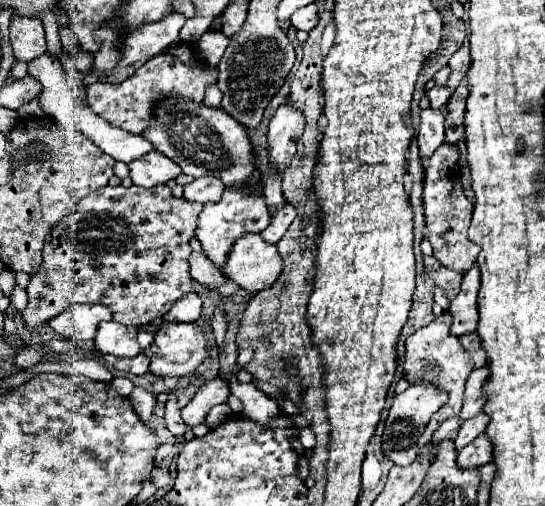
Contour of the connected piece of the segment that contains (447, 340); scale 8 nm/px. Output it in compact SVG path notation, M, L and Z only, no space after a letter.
M444 312L442 316L434 318L432 324L416 330L412 336L408 336L406 340L406 358L404 358L404 376L408 378L410 384L426 384L426 382L434 382L440 384L442 388L448 388L448 404L444 404L444 408L440 408L440 412L436 412L436 416L432 416L432 420L428 422L428 428L424 432L424 436L420 436L420 448L424 448L426 444L432 442L434 432L438 430L438 426L448 420L450 416L458 414L462 404L464 404L464 384L466 378L470 376L470 372L474 370L474 362L470 358L470 354L462 348L460 340L450 334L450 324L452 324L452 316L448 312Z

